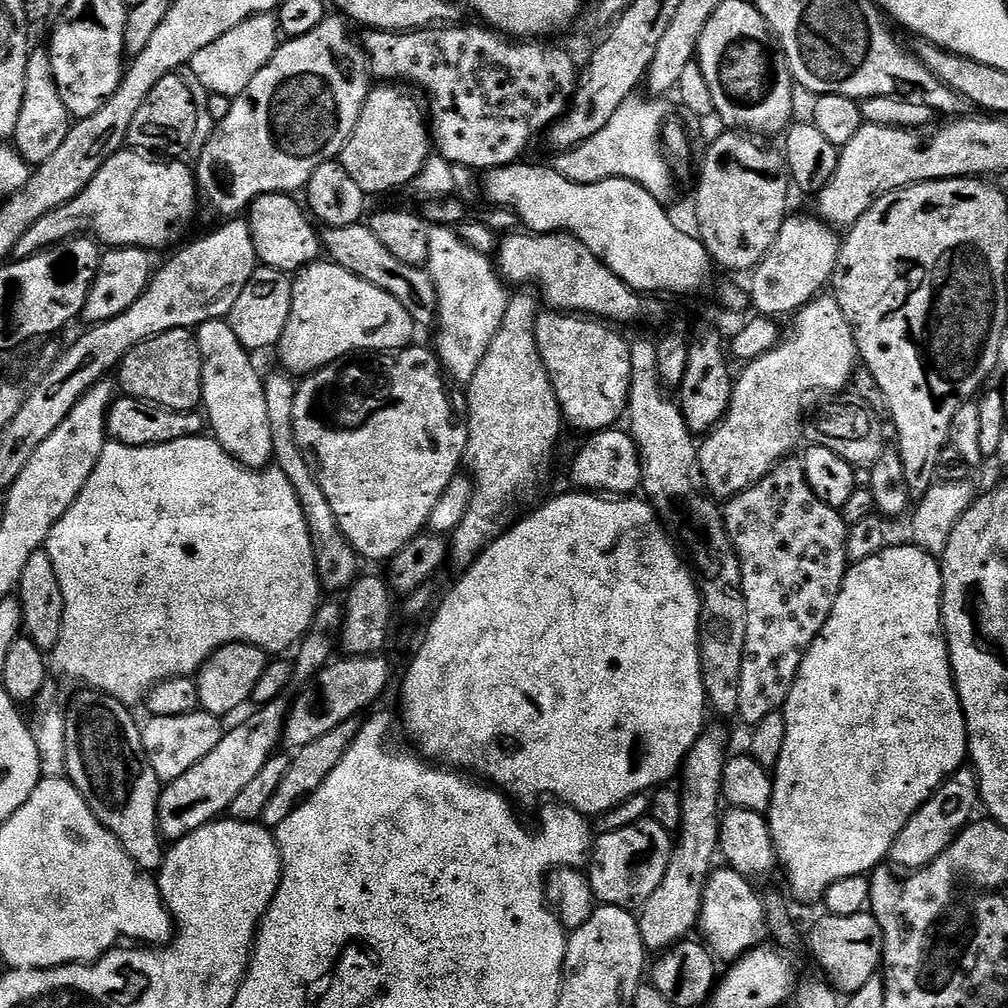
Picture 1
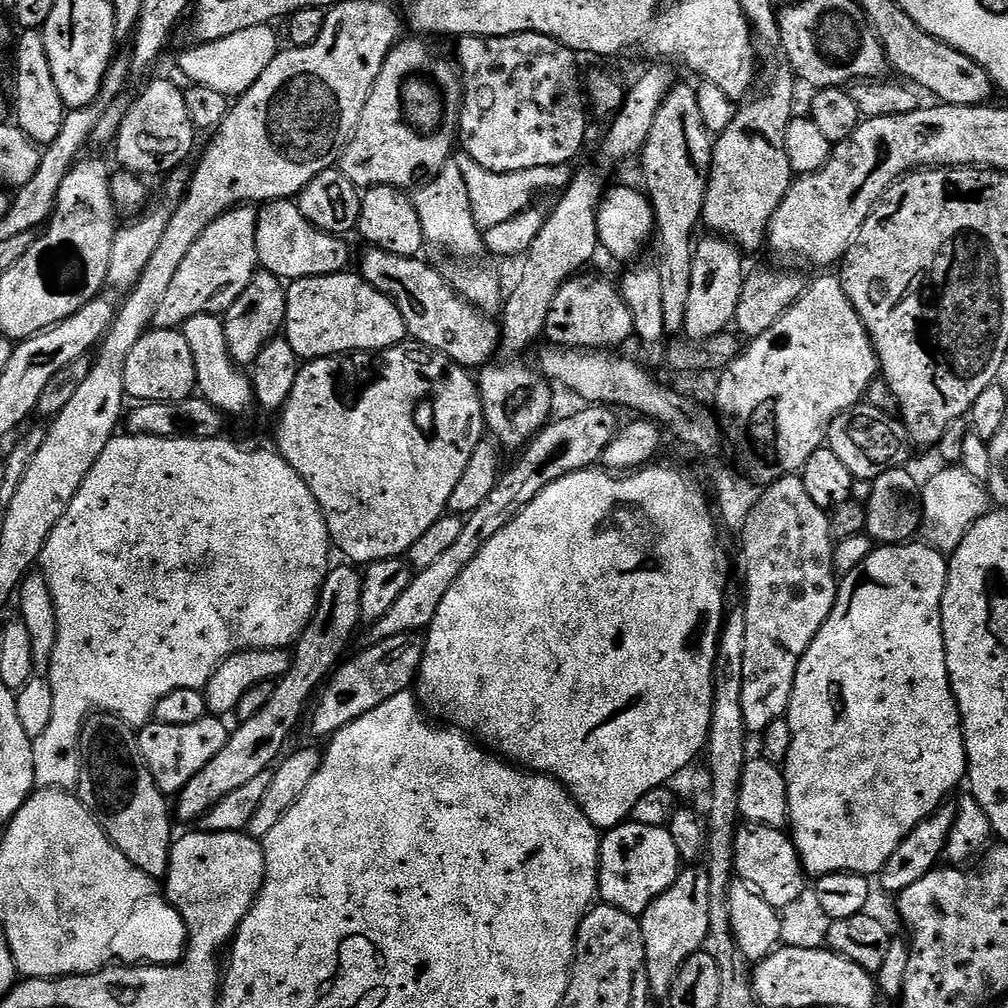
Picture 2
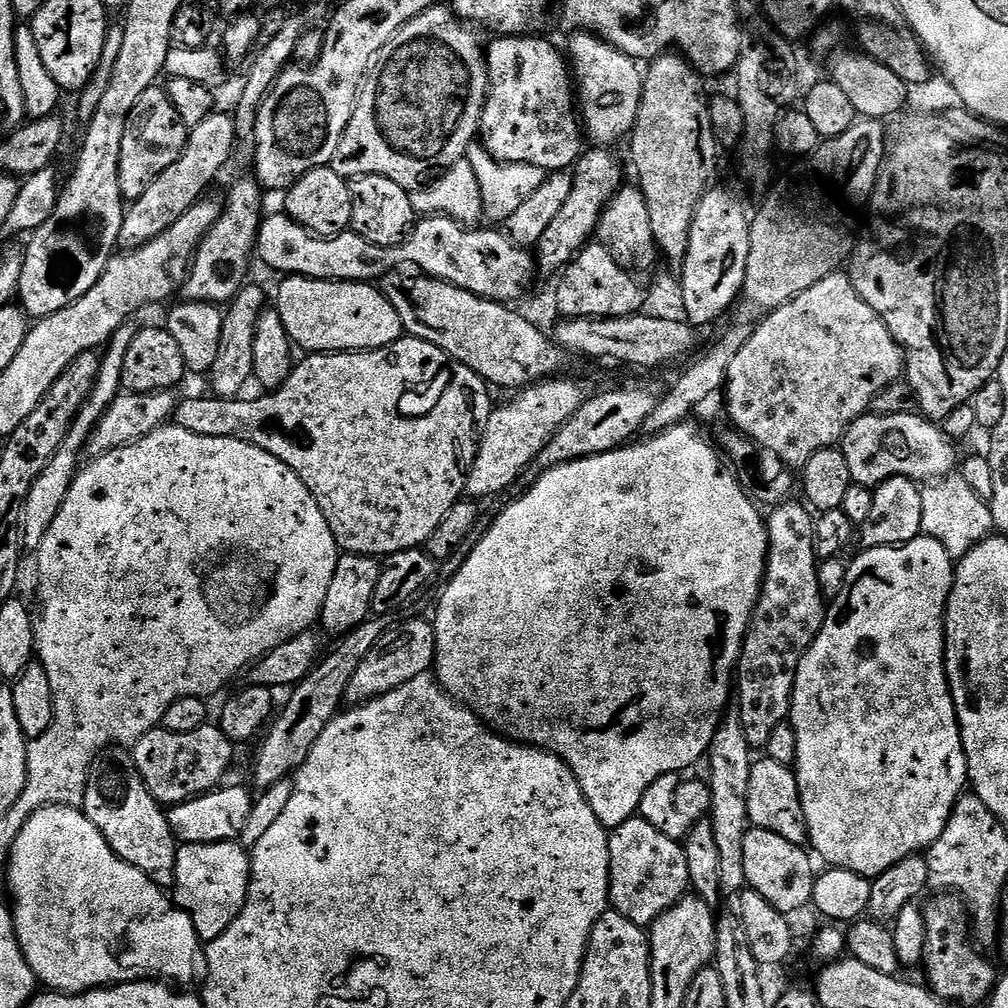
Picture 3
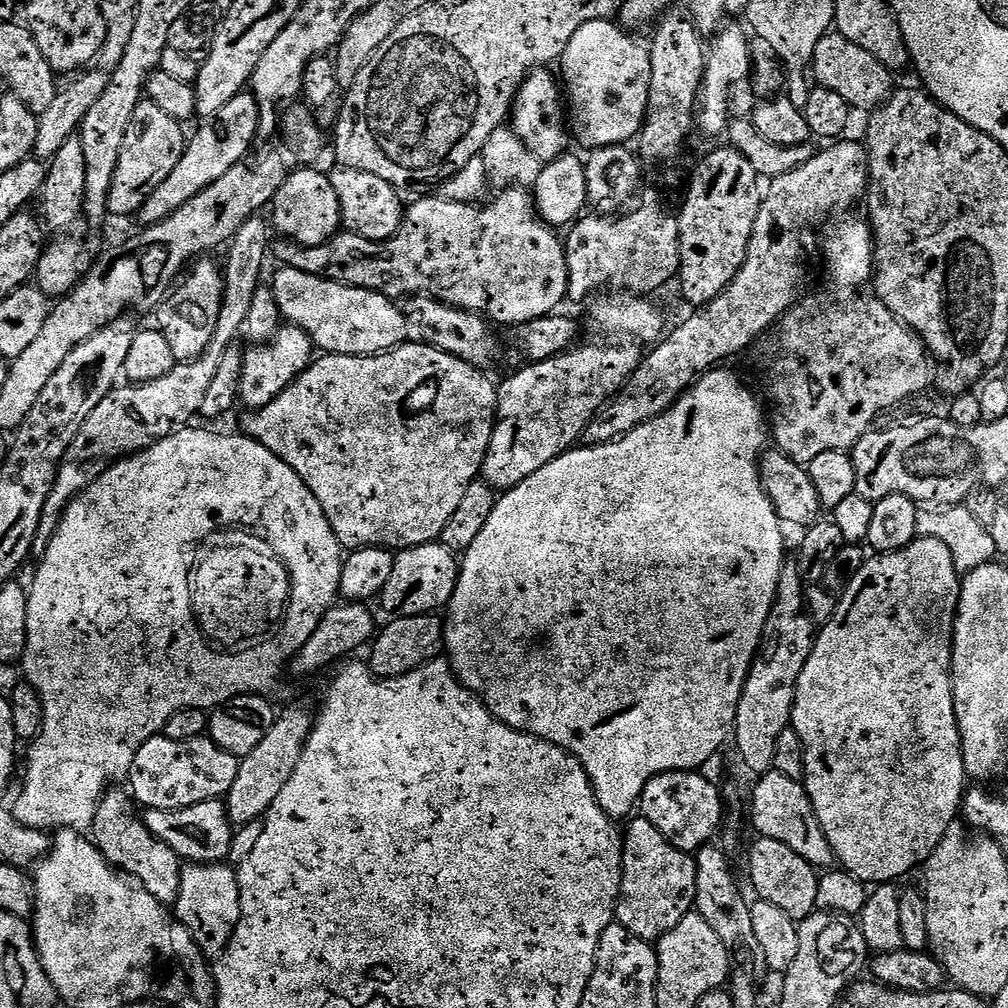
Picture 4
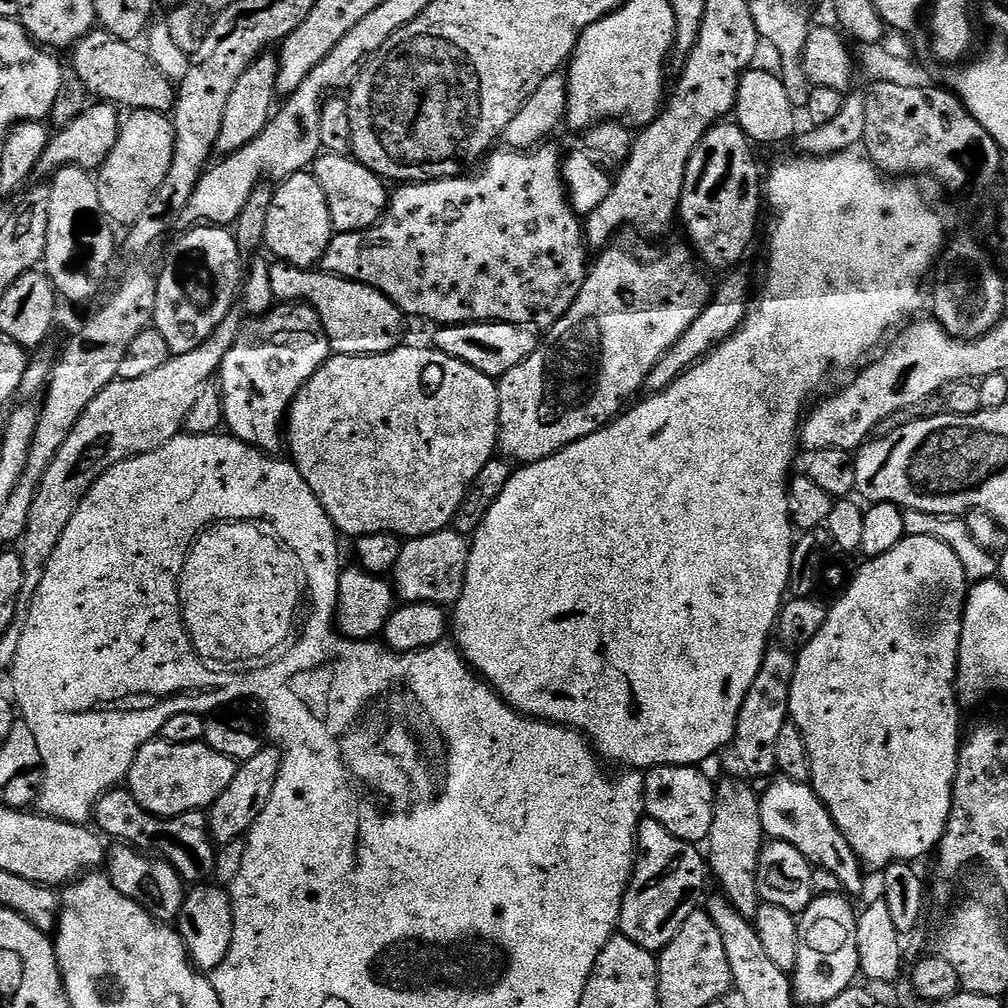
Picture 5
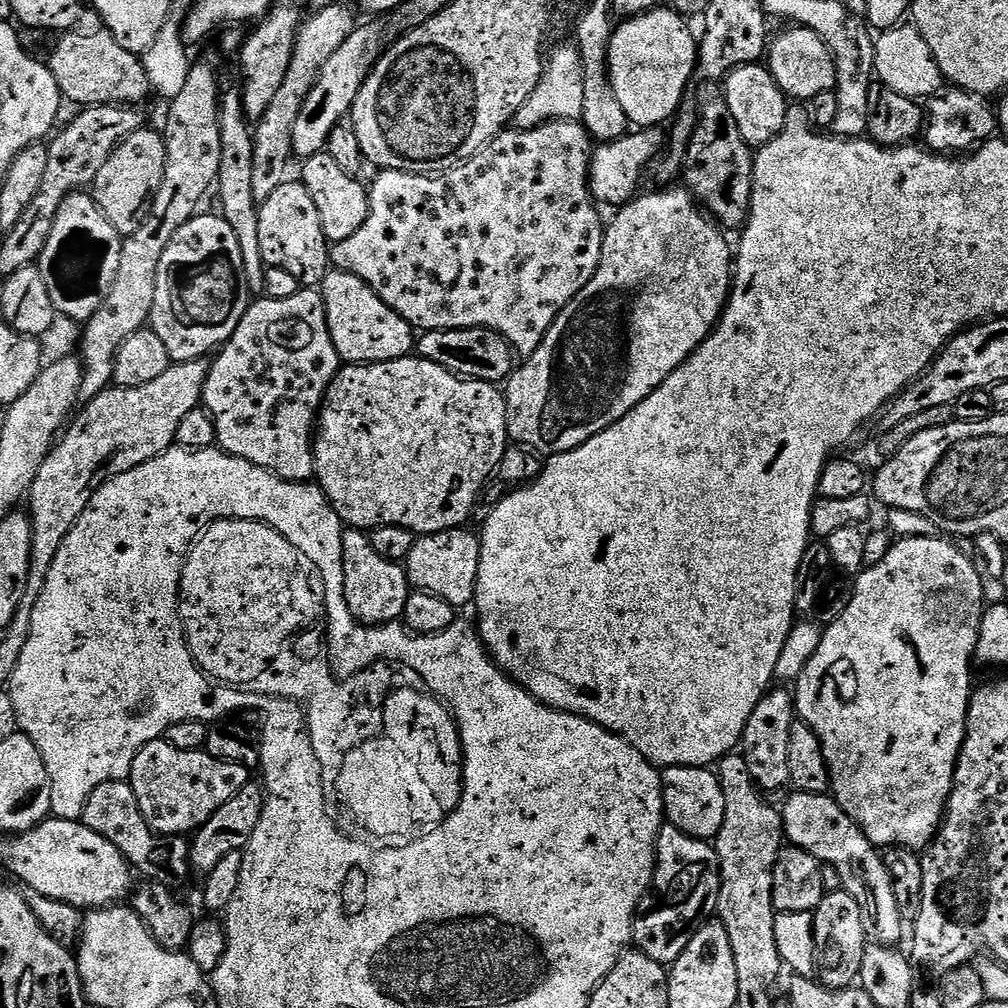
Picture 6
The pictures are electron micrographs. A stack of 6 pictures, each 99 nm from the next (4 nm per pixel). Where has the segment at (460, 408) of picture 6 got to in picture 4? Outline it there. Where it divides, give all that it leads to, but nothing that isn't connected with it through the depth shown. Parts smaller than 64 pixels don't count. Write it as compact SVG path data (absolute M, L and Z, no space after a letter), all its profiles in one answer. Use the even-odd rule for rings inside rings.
M405 342L393 348L391 352L375 354L321 355L321 360L320 357L313 359L308 369L293 384L286 386L286 390L282 390L282 394L278 394L274 402L255 410L245 411L243 413L245 416L240 420L241 426L244 427L241 428L243 435L266 446L270 454L282 458L282 462L286 462L303 478L310 494L318 498L318 506L322 506L338 542L345 549L390 548L399 550L439 541L446 522L450 522L454 510L458 510L462 497L466 495L466 490L470 490L470 486L480 476L480 467L484 465L486 450L490 446L490 438L496 425L497 385L491 384L484 377L487 375L481 369L475 368L473 364L459 360L458 357L444 352L441 348L435 348L430 343L419 343Z

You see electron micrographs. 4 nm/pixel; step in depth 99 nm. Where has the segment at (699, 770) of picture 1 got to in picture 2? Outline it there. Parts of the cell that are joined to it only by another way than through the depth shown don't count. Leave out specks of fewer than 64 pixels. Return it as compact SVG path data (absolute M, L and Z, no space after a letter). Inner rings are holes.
M688 866L680 873L680 877L658 898L654 898L651 906L640 917L642 942L646 946L646 974L648 975L648 991L653 997L667 998L674 982L678 978L678 970L686 958L701 951L710 930L710 878L704 866Z

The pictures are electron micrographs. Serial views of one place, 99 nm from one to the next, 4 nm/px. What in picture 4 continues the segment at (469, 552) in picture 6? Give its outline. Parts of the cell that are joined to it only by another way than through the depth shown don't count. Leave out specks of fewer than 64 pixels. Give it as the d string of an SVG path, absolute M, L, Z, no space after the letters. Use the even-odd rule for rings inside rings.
M433 542L413 548L401 548L396 552L394 570L390 570L390 578L379 594L378 604L392 618L439 613L447 609L459 577L460 560L457 553L451 552L444 544Z

